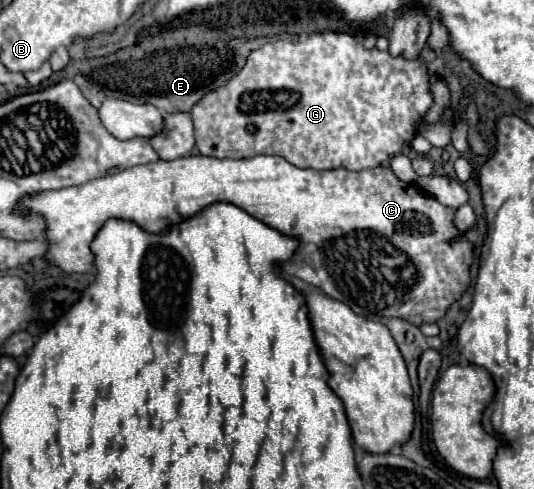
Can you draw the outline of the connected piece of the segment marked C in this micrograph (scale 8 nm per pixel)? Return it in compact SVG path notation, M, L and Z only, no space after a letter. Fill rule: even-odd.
M189 155L183 159L175 159L175 161L157 161L157 163L147 163L147 165L137 165L137 167L129 167L123 171L117 171L115 175L105 175L99 179L93 179L85 185L79 187L67 187L67 189L57 189L57 191L43 191L37 195L27 195L21 199L21 209L29 209L33 213L41 213L47 219L47 241L49 241L49 251L45 255L47 261L59 265L63 271L67 273L85 273L89 269L93 269L93 259L95 255L91 253L91 241L95 239L97 231L105 225L107 219L129 219L133 223L137 223L137 227L141 227L143 231L149 233L165 233L169 231L169 227L183 223L185 219L197 215L197 211L203 211L205 207L209 207L209 203L233 203L237 207L241 207L245 213L249 213L251 217L263 221L265 225L277 229L279 233L293 237L299 241L299 247L293 255L291 261L281 263L279 269L285 275L297 277L317 289L321 289L323 293L327 293L329 297L349 305L357 315L369 317L377 315L377 317L401 317L411 321L413 325L421 325L421 323L435 323L437 319L441 319L447 311L447 307L457 301L463 291L469 285L469 267L473 261L473 245L467 241L465 235L461 235L455 225L453 225L453 209L441 205L437 199L433 199L433 195L425 193L421 187L417 187L415 183L403 183L401 179L397 179L397 175L391 171L391 167L387 165L379 165L375 169L365 169L365 171L347 171L347 169L333 169L333 171L315 171L315 169L297 169L295 165L287 163L283 157L271 157L271 155L257 155L253 159L213 159L213 157L203 157L203 155ZM353 231L369 231L365 235L349 235Z

